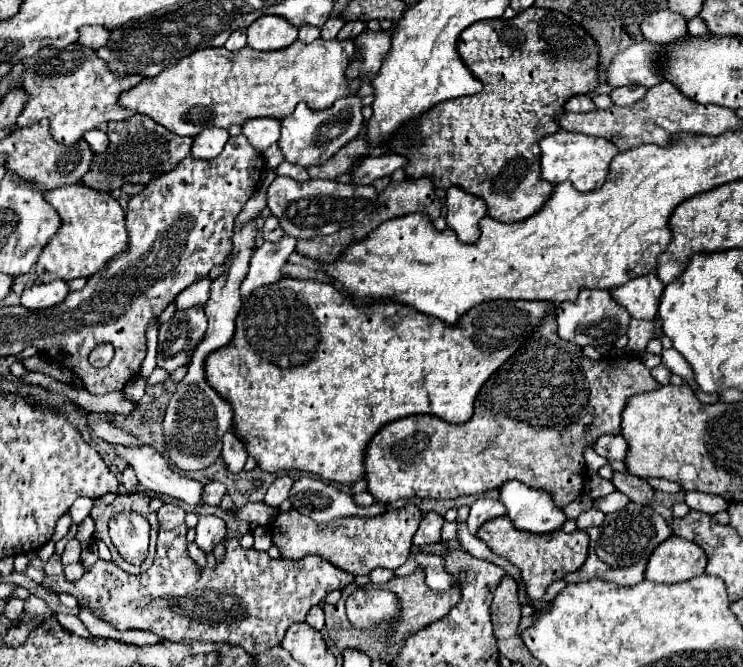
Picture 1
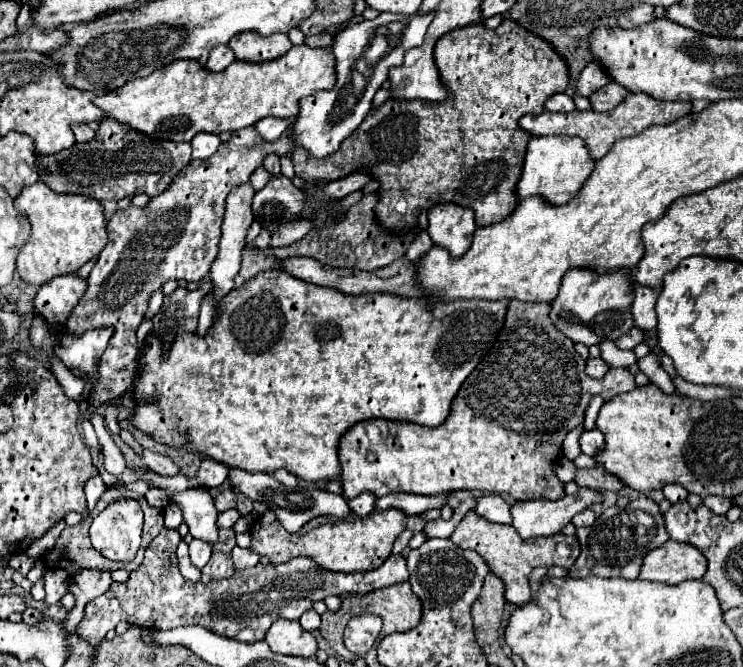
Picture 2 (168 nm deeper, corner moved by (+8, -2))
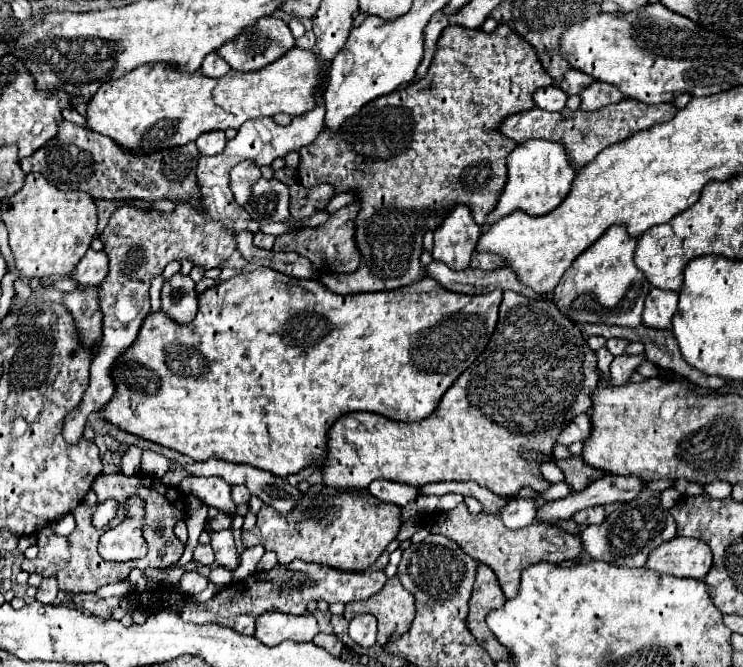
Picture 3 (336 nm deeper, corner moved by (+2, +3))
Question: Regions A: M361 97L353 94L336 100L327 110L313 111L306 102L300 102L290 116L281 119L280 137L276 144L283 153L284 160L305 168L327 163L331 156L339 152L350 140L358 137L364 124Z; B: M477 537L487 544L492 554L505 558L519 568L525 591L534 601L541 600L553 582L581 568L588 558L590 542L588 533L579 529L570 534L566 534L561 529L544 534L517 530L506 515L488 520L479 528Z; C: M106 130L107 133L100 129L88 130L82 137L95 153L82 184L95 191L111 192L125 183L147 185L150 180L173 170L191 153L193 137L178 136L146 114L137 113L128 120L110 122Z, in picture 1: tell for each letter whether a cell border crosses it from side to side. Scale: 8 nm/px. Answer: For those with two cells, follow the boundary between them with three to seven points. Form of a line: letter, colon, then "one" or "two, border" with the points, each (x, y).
A: one
B: one
C: two, border (106, 133), (108, 139), (106, 149), (102, 153), (95, 154)

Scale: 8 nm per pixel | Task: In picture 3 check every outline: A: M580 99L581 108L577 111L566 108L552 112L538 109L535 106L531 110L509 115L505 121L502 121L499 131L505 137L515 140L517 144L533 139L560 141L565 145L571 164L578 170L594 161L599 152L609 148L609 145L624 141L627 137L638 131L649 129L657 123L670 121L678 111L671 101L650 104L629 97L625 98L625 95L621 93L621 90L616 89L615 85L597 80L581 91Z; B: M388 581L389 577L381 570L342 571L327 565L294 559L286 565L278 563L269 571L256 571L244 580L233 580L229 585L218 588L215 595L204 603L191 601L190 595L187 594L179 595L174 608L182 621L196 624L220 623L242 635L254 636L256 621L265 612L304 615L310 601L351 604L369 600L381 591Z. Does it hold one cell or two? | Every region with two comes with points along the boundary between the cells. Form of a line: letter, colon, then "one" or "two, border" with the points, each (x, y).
A: two, border (624, 98), (594, 110), (580, 108)
B: one

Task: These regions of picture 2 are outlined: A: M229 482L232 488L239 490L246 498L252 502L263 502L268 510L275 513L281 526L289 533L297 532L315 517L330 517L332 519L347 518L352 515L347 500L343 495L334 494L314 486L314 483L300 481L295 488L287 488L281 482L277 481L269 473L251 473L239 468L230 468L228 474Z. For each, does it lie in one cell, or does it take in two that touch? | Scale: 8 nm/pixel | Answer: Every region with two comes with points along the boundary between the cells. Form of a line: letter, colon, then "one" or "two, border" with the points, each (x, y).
A: one

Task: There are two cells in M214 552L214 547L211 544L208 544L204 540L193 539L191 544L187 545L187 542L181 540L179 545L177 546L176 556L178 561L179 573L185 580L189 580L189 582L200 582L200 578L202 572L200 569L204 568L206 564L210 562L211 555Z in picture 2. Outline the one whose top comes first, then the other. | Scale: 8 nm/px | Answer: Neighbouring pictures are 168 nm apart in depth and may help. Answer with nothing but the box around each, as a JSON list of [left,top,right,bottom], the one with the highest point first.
[[188,539,214,569],[176,540,202,582]]

